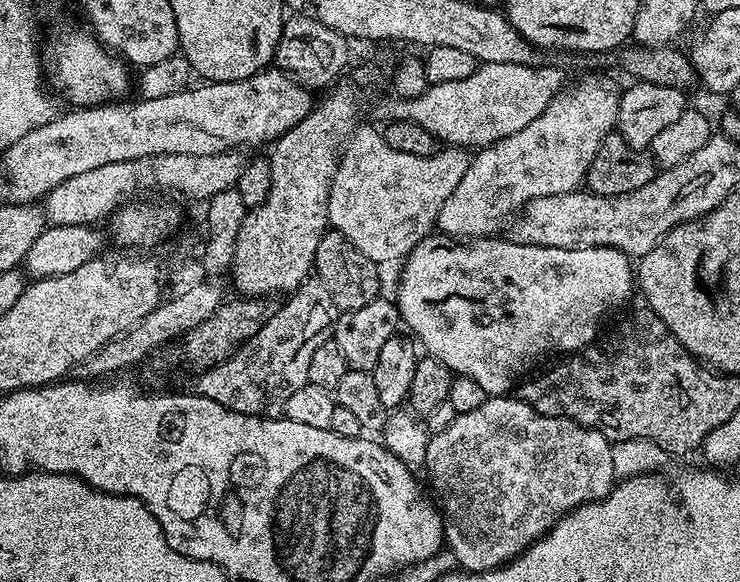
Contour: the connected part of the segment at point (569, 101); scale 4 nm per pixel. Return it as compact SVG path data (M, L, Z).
M584 80L573 88L565 87L550 102L550 106L546 106L546 110L530 122L530 126L522 126L518 134L479 149L469 159L466 174L462 174L458 186L454 186L454 194L442 202L440 213L436 216L436 228L443 235L453 238L492 238L499 233L496 231L503 220L511 221L534 198L577 191L585 183L590 162L594 162L594 154L598 154L598 146L602 146L602 138L617 127L620 94L621 89L615 88L608 80Z

